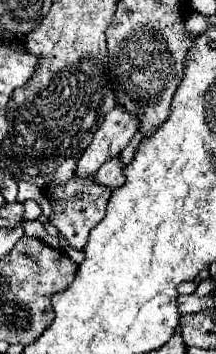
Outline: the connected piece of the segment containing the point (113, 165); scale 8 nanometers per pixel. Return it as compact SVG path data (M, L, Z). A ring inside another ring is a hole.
M113 156L111 160L107 160L107 162L103 164L103 168L97 170L95 178L97 178L99 182L103 182L105 186L113 188L113 190L119 188L119 184L123 184L123 180L125 180L125 168L123 168L123 164L121 164L121 158L119 158L119 156Z

